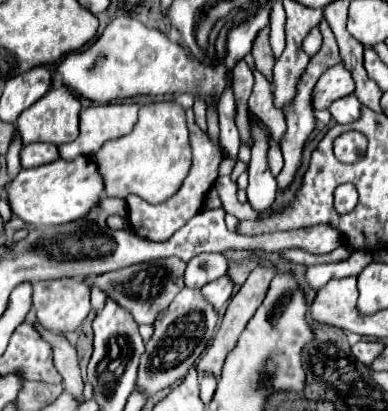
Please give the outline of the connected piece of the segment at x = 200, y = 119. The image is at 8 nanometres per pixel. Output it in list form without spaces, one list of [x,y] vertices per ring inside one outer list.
[[[197,99],[195,105],[193,105],[193,111],[195,111],[195,123],[197,123],[199,129],[203,129],[203,131],[207,129],[207,123],[205,123],[205,111],[207,111],[207,109],[205,109],[205,107],[207,107],[207,105],[205,105],[201,99]]]

